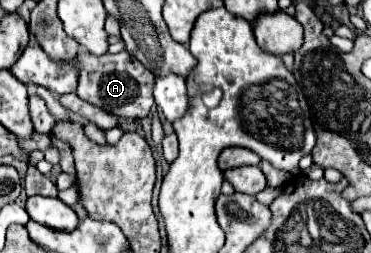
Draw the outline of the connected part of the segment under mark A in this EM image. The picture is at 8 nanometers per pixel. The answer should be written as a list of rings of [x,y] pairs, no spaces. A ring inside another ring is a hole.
[[[120,51],[116,55],[104,53],[104,55],[92,55],[92,53],[80,53],[80,83],[76,95],[86,99],[88,103],[94,103],[96,107],[114,113],[118,117],[130,117],[130,119],[142,119],[150,113],[154,105],[152,87],[154,87],[154,73],[148,71],[138,59],[130,57],[128,51]]]

